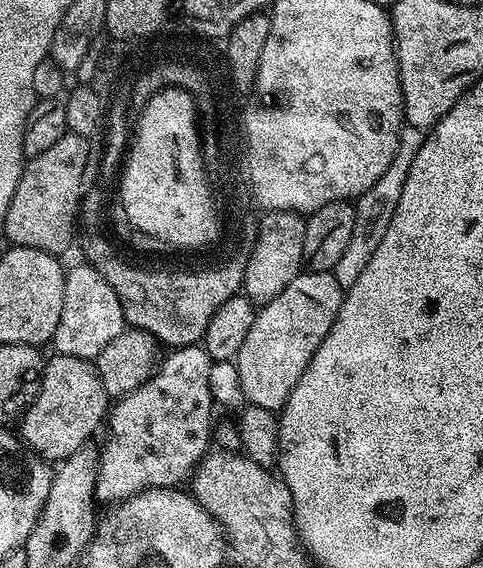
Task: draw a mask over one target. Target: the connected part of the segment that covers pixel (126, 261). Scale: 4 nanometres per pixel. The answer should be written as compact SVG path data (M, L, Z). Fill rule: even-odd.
M85 194L80 202L78 241L81 241L82 249L86 252L85 264L100 271L100 275L104 275L104 283L116 291L116 299L120 299L127 326L152 334L156 342L170 345L166 347L199 344L208 331L208 323L212 323L212 315L216 315L216 311L220 311L228 299L243 292L242 280L246 270L242 263L231 265L231 270L226 273L198 273L198 277L162 277L162 273L150 273L150 237L133 227L120 203L104 207L103 201L106 201L103 194Z

